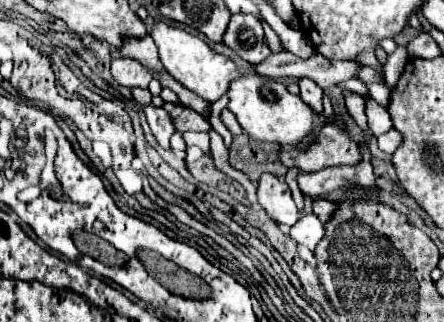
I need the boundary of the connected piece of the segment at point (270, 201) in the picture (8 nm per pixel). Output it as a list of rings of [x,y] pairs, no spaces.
[[[271,173],[261,175],[257,187],[257,201],[279,225],[291,227],[299,219],[299,211],[293,203],[287,183]]]

